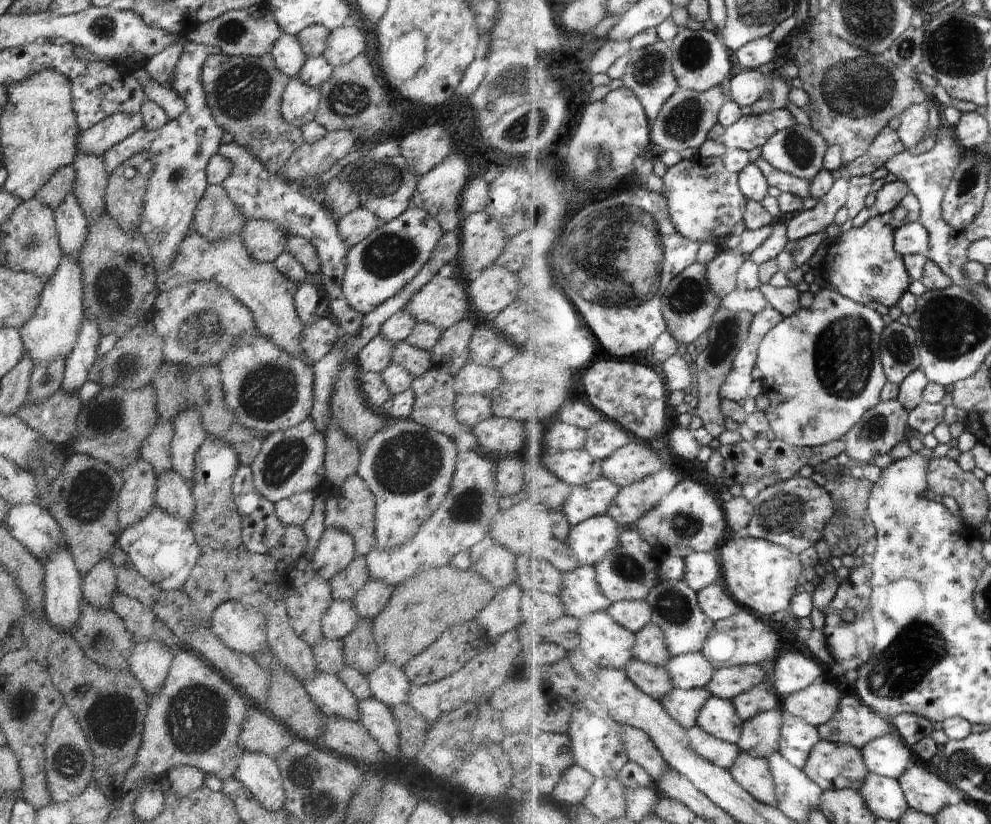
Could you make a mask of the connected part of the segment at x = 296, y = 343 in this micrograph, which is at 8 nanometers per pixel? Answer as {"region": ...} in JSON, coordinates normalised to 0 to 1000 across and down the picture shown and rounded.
{"region":[[[193,274],[180,303],[181,307],[175,320],[166,329],[159,329],[156,345],[160,354],[192,345],[195,341],[219,342],[252,375],[262,407],[276,414],[281,422],[296,433],[303,434],[314,447],[317,441],[308,434],[304,419],[304,403],[307,396],[298,373],[297,358],[302,351],[301,345],[282,331],[273,319],[263,319],[255,314],[250,308],[243,285],[234,285],[213,295]]]}

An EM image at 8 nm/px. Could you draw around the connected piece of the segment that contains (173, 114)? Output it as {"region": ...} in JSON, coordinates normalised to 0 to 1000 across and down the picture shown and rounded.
{"region":[[[145,83],[137,85],[134,91],[143,101],[148,119],[156,124],[170,142],[170,146],[180,143],[189,133],[189,126],[173,107],[159,102]]]}

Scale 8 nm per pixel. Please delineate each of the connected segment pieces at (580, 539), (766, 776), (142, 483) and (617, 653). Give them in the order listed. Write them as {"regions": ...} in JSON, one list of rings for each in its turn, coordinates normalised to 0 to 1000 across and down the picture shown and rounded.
{"regions":[[[[600,626],[585,635],[582,640],[576,643],[576,650],[573,660],[580,667],[582,676],[587,686],[601,687],[603,682],[607,682],[612,674],[619,667],[622,667],[627,661],[628,638],[616,626]]],[[[750,913],[738,936],[741,944],[766,972],[780,979],[786,978],[786,956],[774,920]]],[[[139,556],[122,575],[125,581],[120,602],[118,627],[121,644],[141,633],[155,617],[158,579],[153,566]]],[[[603,742],[601,745],[590,748],[589,752],[586,752],[586,760],[587,786],[591,789],[595,801],[599,801],[601,806],[608,809],[632,812],[634,805],[642,799],[643,768],[628,760],[614,742]]]]}

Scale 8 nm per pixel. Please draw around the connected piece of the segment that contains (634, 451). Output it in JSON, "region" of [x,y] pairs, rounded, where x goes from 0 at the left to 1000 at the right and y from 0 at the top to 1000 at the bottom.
{"region":[[[638,536],[609,561],[608,575],[630,592],[654,581],[664,570],[668,570],[668,556],[656,541]]]}

